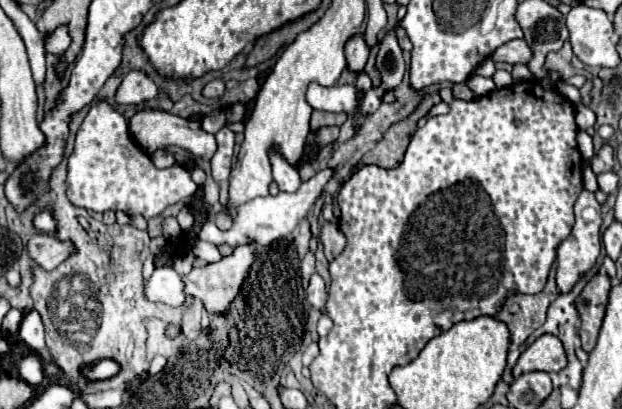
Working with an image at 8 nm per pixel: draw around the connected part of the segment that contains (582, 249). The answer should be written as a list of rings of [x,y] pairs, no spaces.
[[[582,190],[576,204],[574,204],[574,216],[576,224],[572,228],[572,234],[562,240],[556,248],[556,286],[560,292],[570,292],[572,286],[578,282],[578,278],[590,270],[590,266],[596,262],[600,254],[600,226],[602,226],[602,212],[600,204],[596,202],[594,194],[588,190]]]

